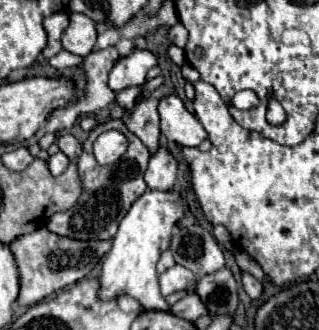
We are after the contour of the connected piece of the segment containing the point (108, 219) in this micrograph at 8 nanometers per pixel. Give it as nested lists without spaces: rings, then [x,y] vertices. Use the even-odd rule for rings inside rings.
[[[111,120],[107,124],[101,124],[101,126],[93,128],[89,138],[83,142],[83,152],[81,152],[79,162],[77,162],[79,178],[81,178],[81,184],[83,184],[83,194],[71,210],[53,214],[47,222],[47,228],[51,232],[59,234],[59,236],[67,236],[67,238],[73,238],[73,240],[85,240],[85,242],[87,240],[111,240],[117,232],[117,226],[119,226],[121,218],[127,214],[131,204],[147,190],[147,184],[143,180],[147,162],[149,162],[149,152],[145,148],[145,144],[135,134],[131,134],[121,120]],[[105,130],[123,132],[129,140],[129,148],[121,156],[119,162],[109,164],[109,166],[99,166],[97,160],[93,158],[91,146],[93,146],[95,138]]]

